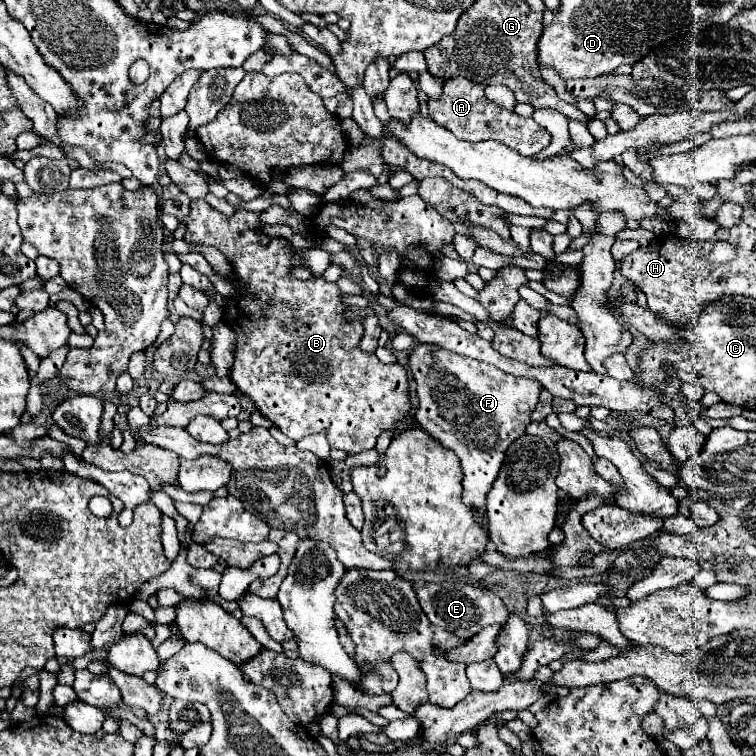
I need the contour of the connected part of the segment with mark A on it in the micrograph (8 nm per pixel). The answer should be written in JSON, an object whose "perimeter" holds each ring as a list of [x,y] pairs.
{"perimeter":[[[460,76],[444,80],[442,94],[438,98],[428,98],[428,114],[440,126],[452,130],[456,138],[492,138],[510,146],[522,156],[534,156],[552,142],[548,130],[538,126],[532,118],[522,118],[512,110],[500,108],[498,104],[486,98],[484,86],[472,80],[468,82],[468,78],[460,78]]]}

